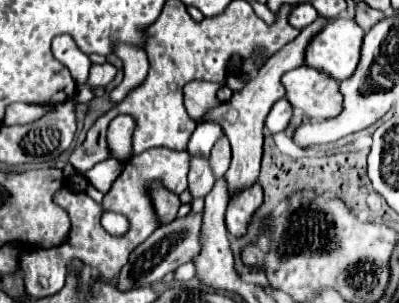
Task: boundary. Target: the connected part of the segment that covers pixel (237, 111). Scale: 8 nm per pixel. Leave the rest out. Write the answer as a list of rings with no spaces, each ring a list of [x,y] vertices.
[[[325,18],[315,20],[313,24],[309,24],[307,28],[303,28],[299,32],[299,36],[295,40],[291,40],[289,44],[285,44],[279,52],[275,52],[261,68],[259,72],[253,76],[253,80],[249,84],[245,84],[239,92],[233,92],[231,100],[221,102],[219,106],[207,110],[199,122],[215,122],[223,128],[223,132],[227,134],[229,142],[231,142],[231,150],[233,150],[233,160],[229,170],[225,172],[227,184],[229,184],[229,194],[235,194],[243,188],[249,188],[253,182],[257,182],[259,176],[259,166],[261,166],[261,154],[263,154],[263,126],[265,126],[265,118],[271,110],[271,106],[285,96],[285,88],[281,84],[281,76],[293,68],[299,68],[305,60],[305,48],[309,44],[309,40],[325,26]]]

